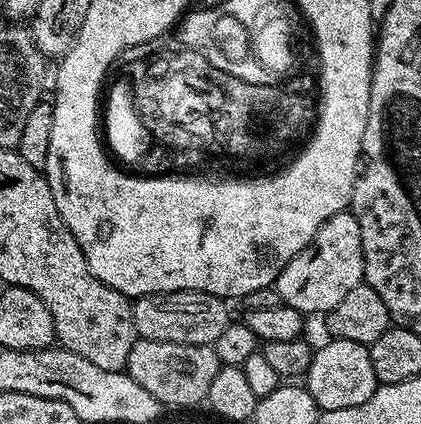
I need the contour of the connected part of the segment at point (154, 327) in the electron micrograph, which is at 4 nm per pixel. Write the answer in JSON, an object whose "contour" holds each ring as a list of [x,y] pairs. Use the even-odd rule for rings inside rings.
{"contour":[[[160,292],[136,297],[132,301],[133,321],[138,337],[151,342],[175,342],[187,346],[210,346],[231,322],[229,308],[220,296],[206,292]]]}

